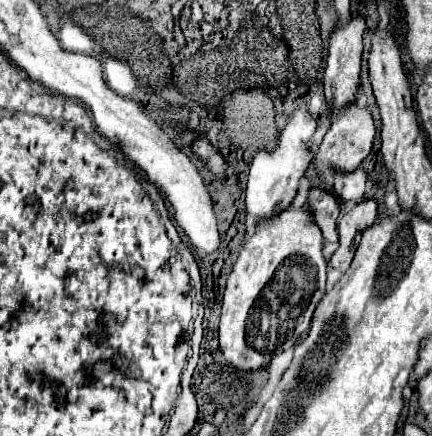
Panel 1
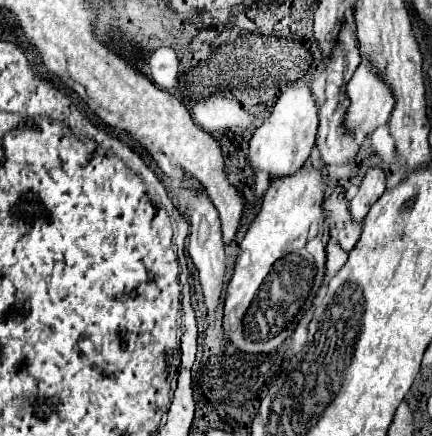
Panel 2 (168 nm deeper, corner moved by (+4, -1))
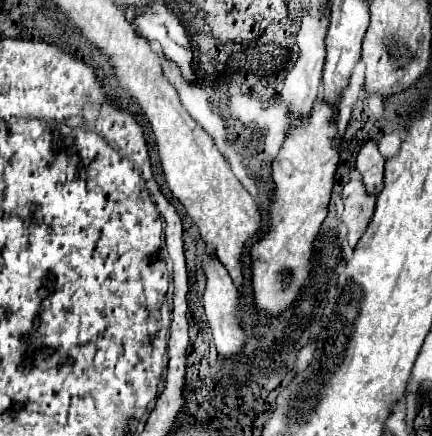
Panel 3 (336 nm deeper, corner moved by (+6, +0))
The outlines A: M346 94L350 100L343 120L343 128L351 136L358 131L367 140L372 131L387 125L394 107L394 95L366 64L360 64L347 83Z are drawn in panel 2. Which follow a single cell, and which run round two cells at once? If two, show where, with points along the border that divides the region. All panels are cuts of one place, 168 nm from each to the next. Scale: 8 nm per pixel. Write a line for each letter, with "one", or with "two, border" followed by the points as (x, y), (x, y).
A: one

